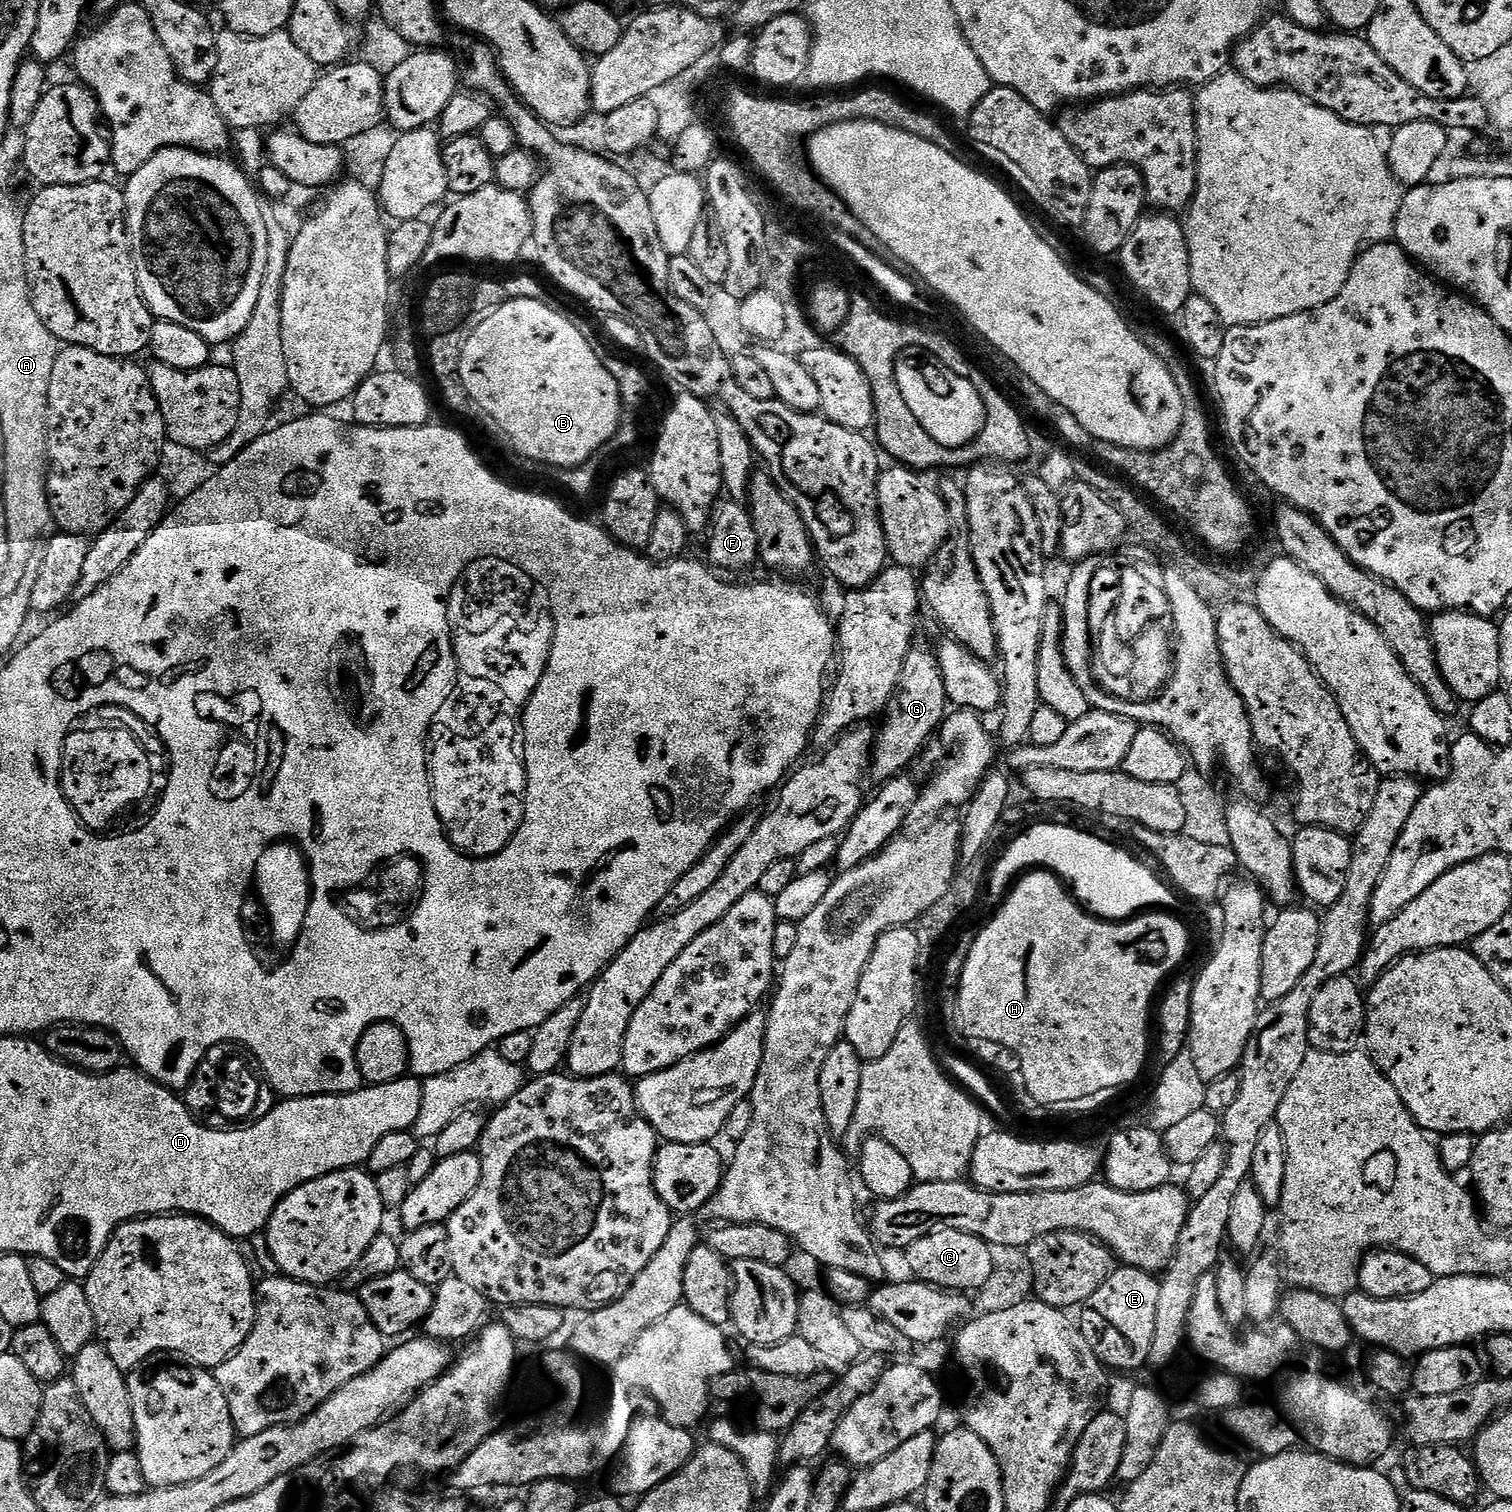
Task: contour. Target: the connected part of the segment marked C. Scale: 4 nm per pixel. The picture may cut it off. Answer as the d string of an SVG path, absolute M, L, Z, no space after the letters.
M942 1230L918 1238L906 1249L908 1268L913 1277L926 1284L935 1284L938 1288L949 1290L969 1290L980 1288L988 1279L993 1279L998 1268L998 1260L994 1249L982 1238L974 1234L966 1234L962 1230Z

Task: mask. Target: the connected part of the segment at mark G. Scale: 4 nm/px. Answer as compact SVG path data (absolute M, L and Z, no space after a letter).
M917 643L908 652L906 662L902 666L902 674L898 678L896 693L888 703L884 725L875 733L872 749L870 776L876 782L892 780L894 777L909 771L908 767L916 760L916 755L924 748L928 739L937 735L950 711L950 703L943 682L943 672L939 668L939 658L932 648Z

